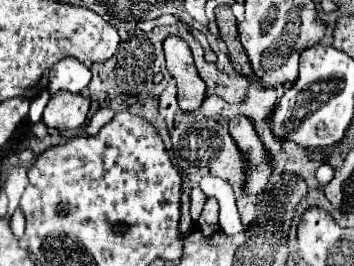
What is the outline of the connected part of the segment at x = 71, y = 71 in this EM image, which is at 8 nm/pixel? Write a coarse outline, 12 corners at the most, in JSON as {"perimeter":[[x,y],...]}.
{"perimeter":[[75,57],[55,63],[49,91],[83,91],[91,71]]}

